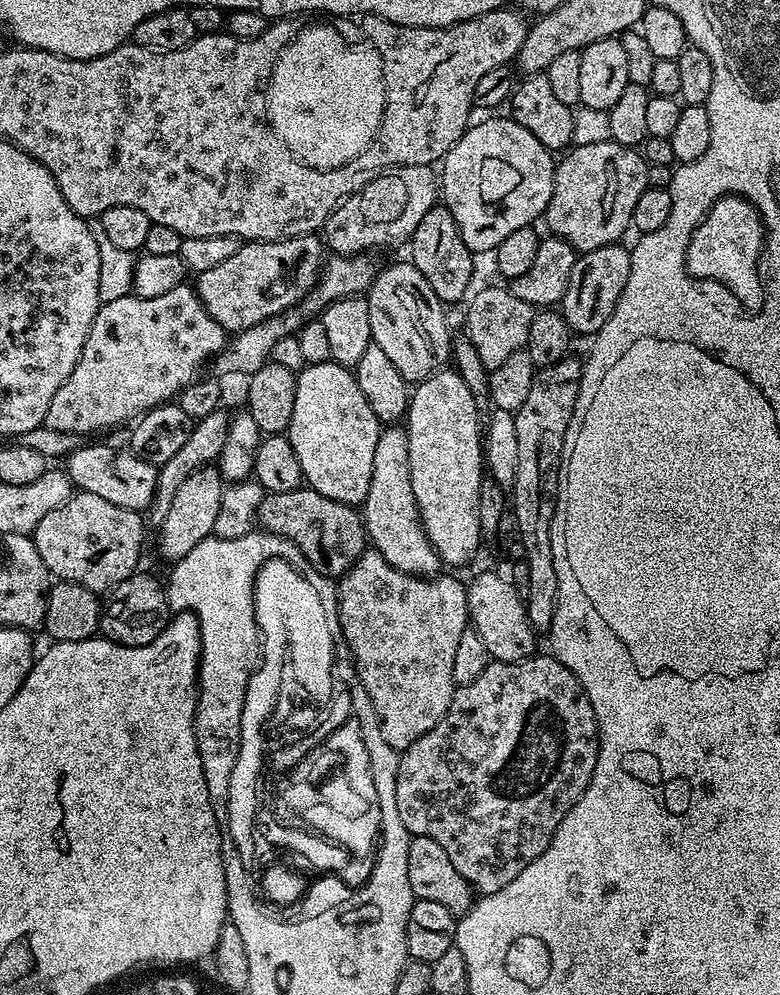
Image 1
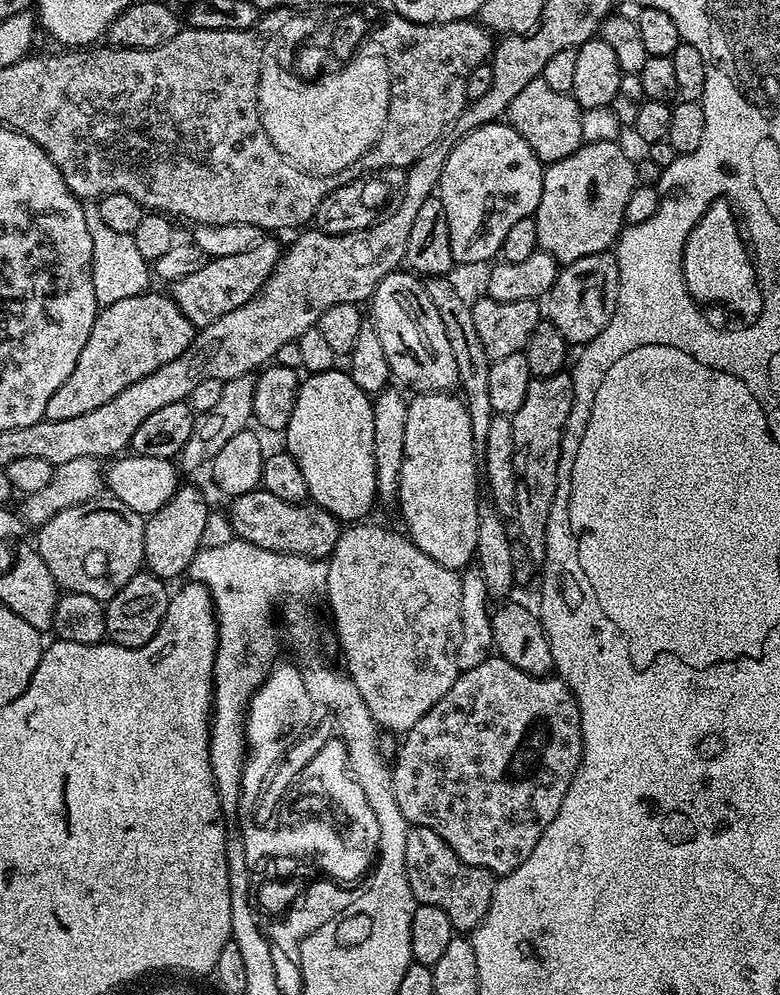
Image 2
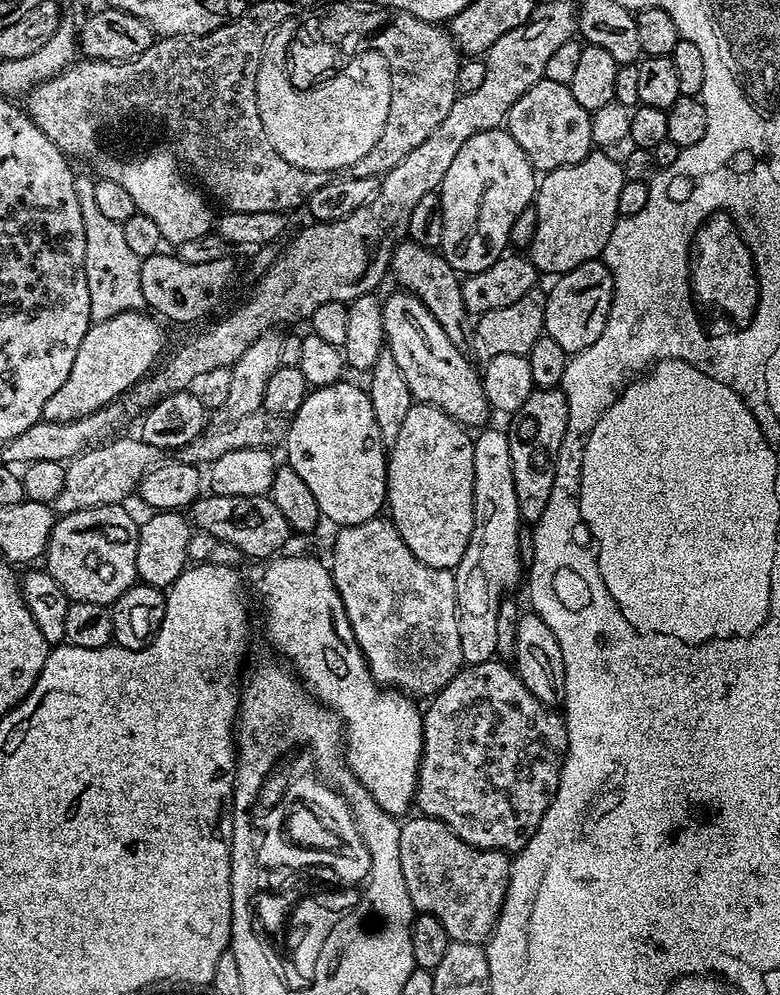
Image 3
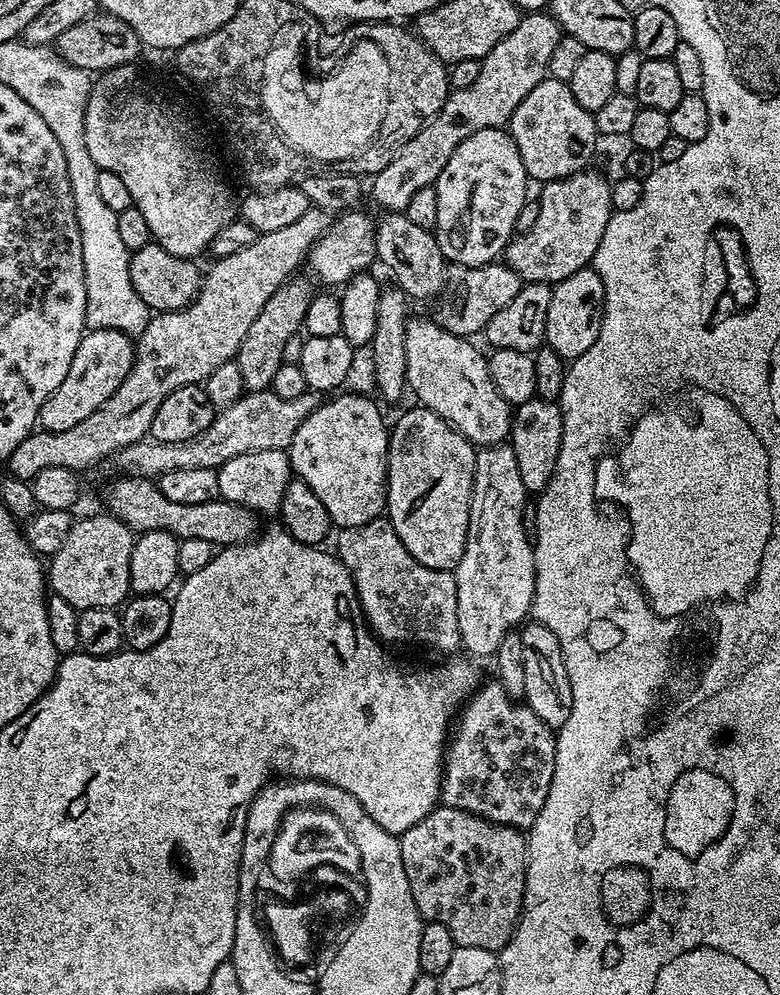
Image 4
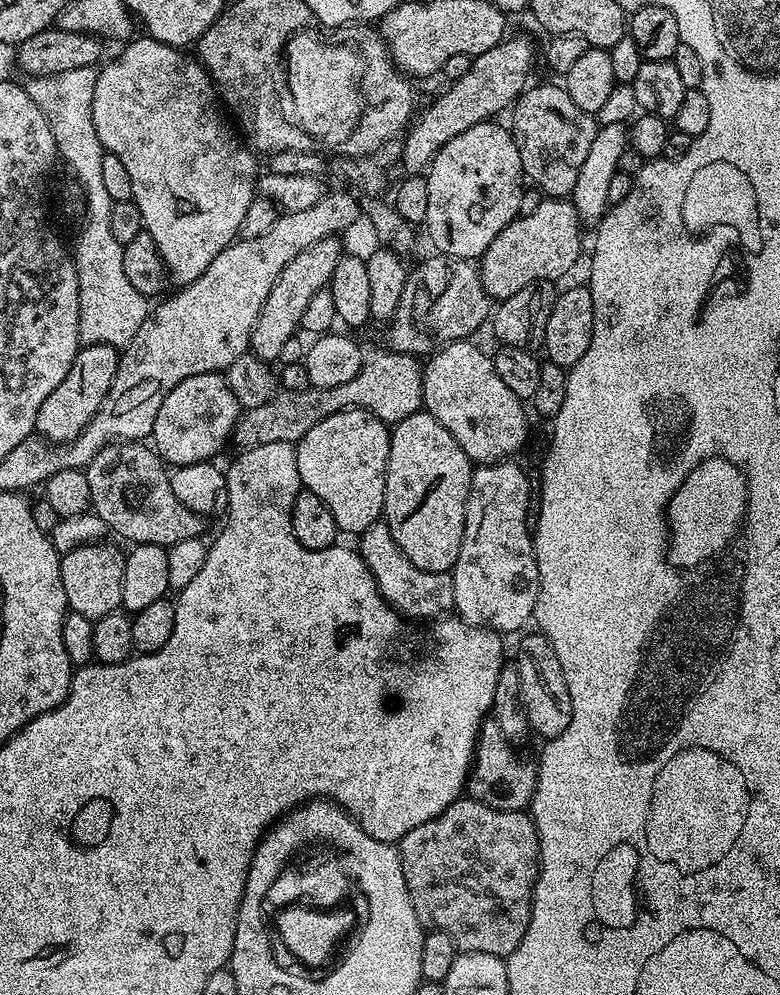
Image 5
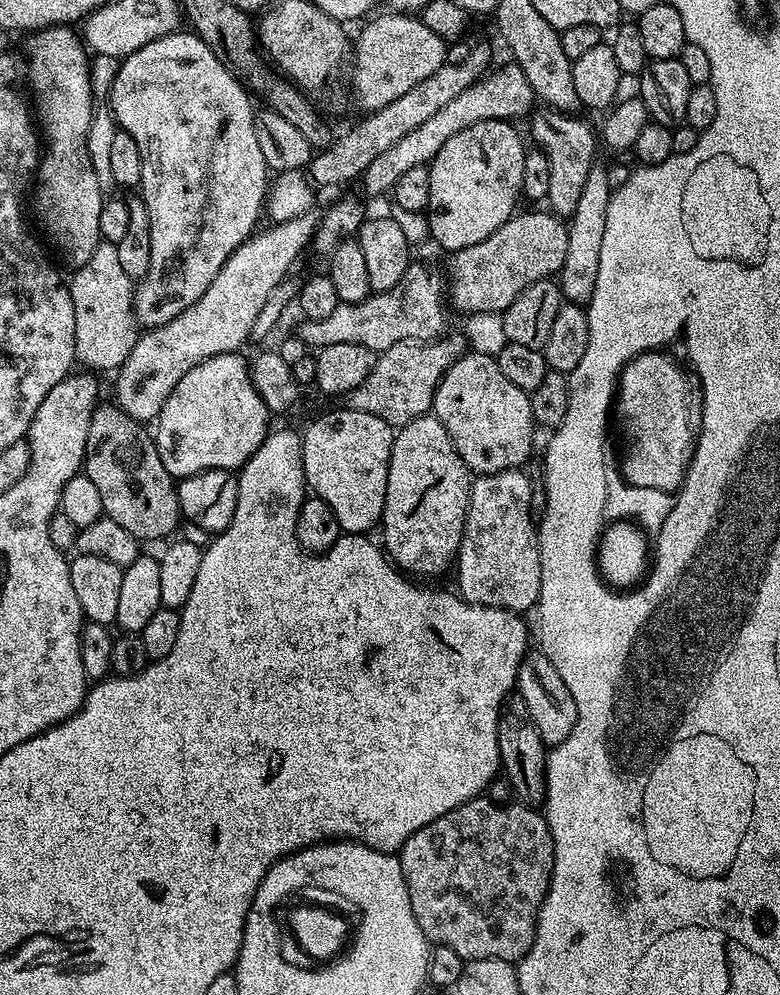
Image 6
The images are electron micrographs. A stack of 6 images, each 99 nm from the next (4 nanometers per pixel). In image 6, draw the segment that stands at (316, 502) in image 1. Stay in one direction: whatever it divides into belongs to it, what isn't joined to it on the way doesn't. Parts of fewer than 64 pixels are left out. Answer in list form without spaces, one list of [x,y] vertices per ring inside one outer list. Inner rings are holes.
[[[101,403],[94,410],[90,418],[90,434],[86,434],[86,450],[84,451],[83,475],[94,482],[94,487],[98,490],[98,495],[102,497],[104,515],[108,516],[118,526],[130,530],[134,538],[141,542],[147,540],[160,540],[163,536],[171,537],[179,524],[182,524],[180,514],[180,503],[176,501],[177,485],[174,477],[162,466],[162,458],[156,449],[156,441],[150,435],[141,421],[130,418],[121,408],[117,408],[115,403]]]

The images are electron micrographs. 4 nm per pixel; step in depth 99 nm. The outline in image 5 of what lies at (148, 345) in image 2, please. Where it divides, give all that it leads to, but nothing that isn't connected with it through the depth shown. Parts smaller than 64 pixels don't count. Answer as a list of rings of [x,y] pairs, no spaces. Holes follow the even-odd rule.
[[[105,344],[83,345],[76,353],[66,378],[62,378],[62,382],[58,382],[54,394],[50,394],[50,398],[46,398],[46,402],[42,402],[42,406],[38,410],[35,431],[45,440],[55,442],[57,445],[67,445],[75,440],[102,406],[102,402],[114,382],[117,359],[118,352],[115,348]]]

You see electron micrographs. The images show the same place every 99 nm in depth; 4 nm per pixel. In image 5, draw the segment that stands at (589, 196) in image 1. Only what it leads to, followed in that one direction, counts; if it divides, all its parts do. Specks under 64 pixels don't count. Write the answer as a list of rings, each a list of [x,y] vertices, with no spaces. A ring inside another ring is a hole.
[[[568,198],[541,199],[538,210],[534,210],[534,214],[519,215],[511,220],[498,234],[498,238],[490,242],[490,246],[484,251],[478,264],[480,281],[484,283],[484,289],[487,290],[489,297],[499,302],[510,298],[510,294],[518,294],[518,290],[522,290],[522,286],[530,286],[530,282],[559,281],[559,276],[566,275],[580,256],[580,228],[582,229],[582,221],[576,213],[576,207]]]

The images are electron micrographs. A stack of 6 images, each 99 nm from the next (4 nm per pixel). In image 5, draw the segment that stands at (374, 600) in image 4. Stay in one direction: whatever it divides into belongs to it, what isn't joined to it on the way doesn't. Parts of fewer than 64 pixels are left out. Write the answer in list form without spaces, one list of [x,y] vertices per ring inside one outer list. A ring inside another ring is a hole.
[[[383,519],[376,520],[365,532],[359,533],[358,540],[359,554],[376,580],[376,588],[402,616],[436,618],[447,613],[444,612],[447,608],[449,611],[453,607],[454,586],[451,575],[414,566],[414,562],[410,562],[410,558],[402,554],[398,542],[394,542],[394,534],[390,534],[390,526]]]

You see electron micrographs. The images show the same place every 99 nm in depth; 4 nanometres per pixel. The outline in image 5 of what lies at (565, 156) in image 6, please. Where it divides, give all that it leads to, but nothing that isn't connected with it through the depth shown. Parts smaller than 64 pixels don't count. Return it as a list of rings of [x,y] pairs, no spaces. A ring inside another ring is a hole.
[[[536,84],[524,89],[511,109],[512,124],[510,131],[516,138],[518,154],[525,173],[530,174],[531,183],[539,188],[548,198],[568,198],[574,190],[574,182],[578,182],[578,174],[582,170],[582,162],[586,162],[586,154],[590,150],[590,142],[594,142],[597,121],[578,106],[574,106],[574,98],[570,98],[568,89],[556,84]]]

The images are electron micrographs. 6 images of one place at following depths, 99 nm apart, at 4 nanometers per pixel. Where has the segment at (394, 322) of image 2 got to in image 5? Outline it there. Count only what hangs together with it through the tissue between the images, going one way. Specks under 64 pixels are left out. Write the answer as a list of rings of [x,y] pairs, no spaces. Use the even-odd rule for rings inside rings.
[[[471,339],[456,340],[427,357],[424,369],[424,407],[462,446],[468,459],[477,465],[507,461],[524,444],[528,436],[525,405],[498,378],[496,361],[487,356]]]

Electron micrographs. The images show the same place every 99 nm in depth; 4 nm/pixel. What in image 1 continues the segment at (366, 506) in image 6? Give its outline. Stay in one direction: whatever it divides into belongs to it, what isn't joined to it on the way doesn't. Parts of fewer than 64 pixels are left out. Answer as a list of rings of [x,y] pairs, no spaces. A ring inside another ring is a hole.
[[[331,362],[309,364],[300,369],[294,394],[294,418],[290,418],[286,435],[290,446],[294,446],[294,454],[298,454],[298,463],[302,466],[307,487],[326,498],[334,498],[334,502],[363,505],[366,490],[370,490],[370,474],[374,470],[374,446],[378,446],[381,427],[381,420],[374,414],[370,402],[366,402],[366,394],[358,390],[358,382],[349,369]]]

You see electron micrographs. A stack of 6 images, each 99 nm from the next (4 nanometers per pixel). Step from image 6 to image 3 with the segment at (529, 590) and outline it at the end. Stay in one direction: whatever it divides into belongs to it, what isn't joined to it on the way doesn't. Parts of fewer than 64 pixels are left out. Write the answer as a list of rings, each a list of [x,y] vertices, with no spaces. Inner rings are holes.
[[[493,426],[485,427],[483,430],[475,433],[472,445],[474,446],[474,530],[470,542],[466,546],[466,554],[462,554],[462,562],[454,569],[456,578],[456,593],[458,594],[458,606],[460,607],[460,621],[458,622],[458,638],[462,642],[462,658],[465,665],[481,664],[487,660],[493,659],[496,656],[496,643],[498,642],[498,608],[500,603],[509,595],[508,592],[516,583],[521,583],[522,580],[522,565],[519,558],[518,548],[518,530],[522,523],[520,511],[518,510],[518,498],[514,494],[514,470],[510,462],[510,442],[508,441],[508,433],[503,427],[492,428]]]

